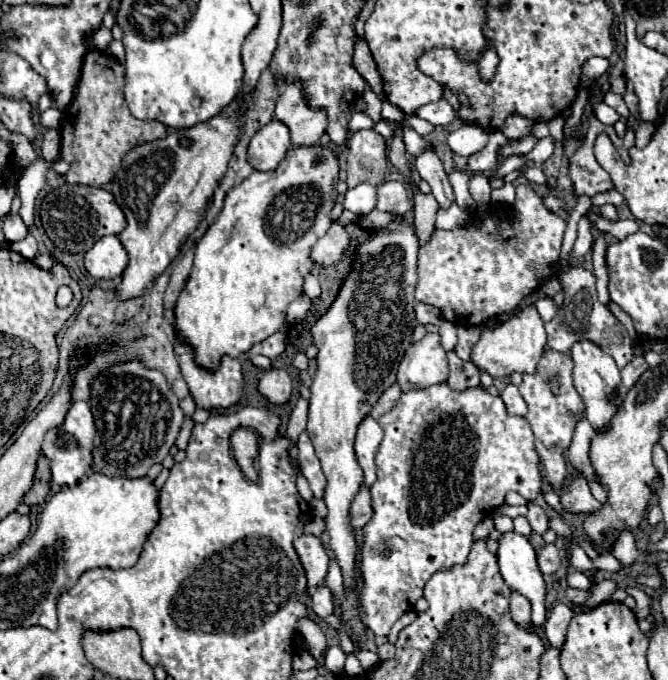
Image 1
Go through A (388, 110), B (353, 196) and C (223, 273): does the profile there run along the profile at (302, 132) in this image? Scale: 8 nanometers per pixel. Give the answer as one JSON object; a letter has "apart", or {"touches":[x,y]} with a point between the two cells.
{"A":"apart","B":"apart","C":{"touches":[305,144]}}

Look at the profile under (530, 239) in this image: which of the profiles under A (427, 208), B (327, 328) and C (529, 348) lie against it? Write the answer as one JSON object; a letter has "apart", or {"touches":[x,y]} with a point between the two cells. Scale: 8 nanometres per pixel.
{"A":{"touches":[429,239]},"B":{"touches":[417,274]},"C":{"touches":[511,313]}}

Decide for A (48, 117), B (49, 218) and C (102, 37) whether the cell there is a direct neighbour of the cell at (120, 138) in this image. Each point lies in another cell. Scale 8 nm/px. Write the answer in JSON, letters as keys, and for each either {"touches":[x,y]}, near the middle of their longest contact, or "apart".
{"A":{"touches":[60,120]},"B":{"touches":[82,184]},"C":{"touches":[100,49]}}

